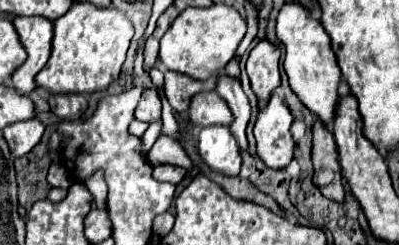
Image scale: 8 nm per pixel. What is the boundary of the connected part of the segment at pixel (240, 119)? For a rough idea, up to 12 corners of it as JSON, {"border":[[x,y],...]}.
{"border":[[217,75],[215,89],[231,107],[231,133],[241,149],[251,107],[237,77]]}

